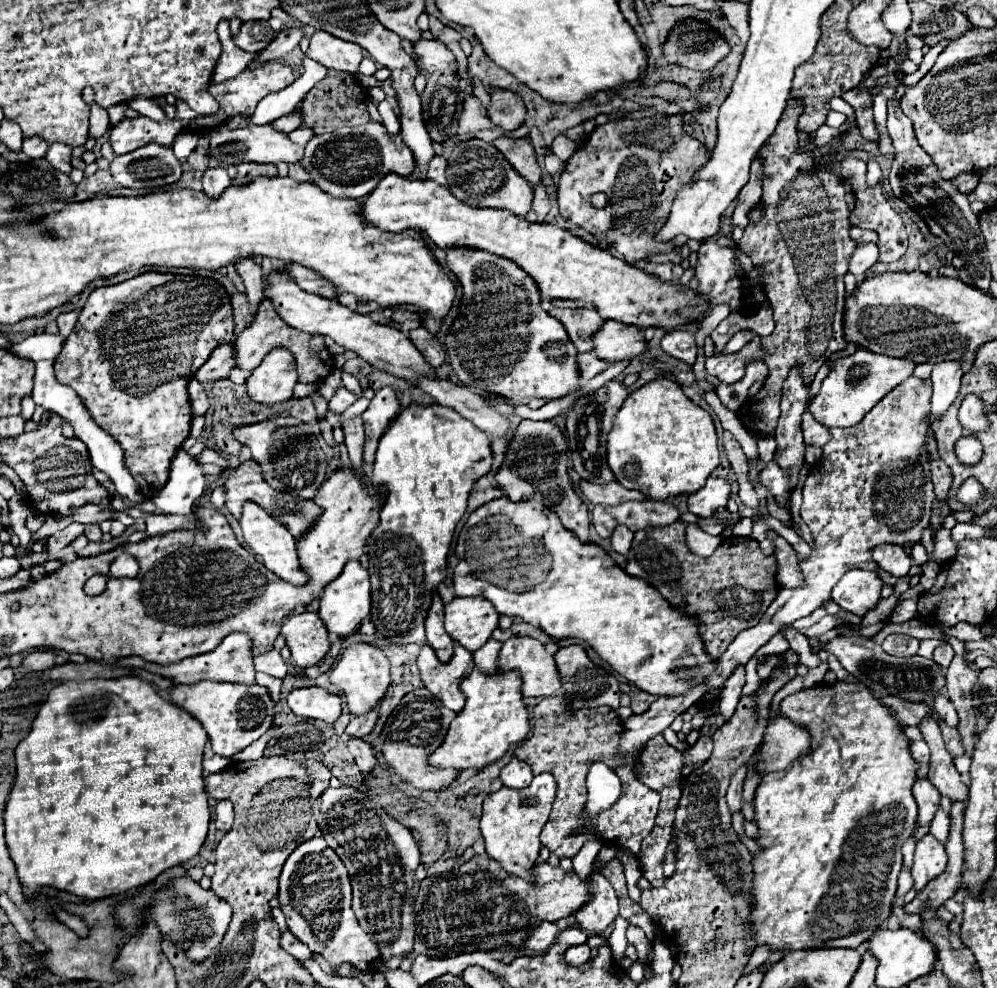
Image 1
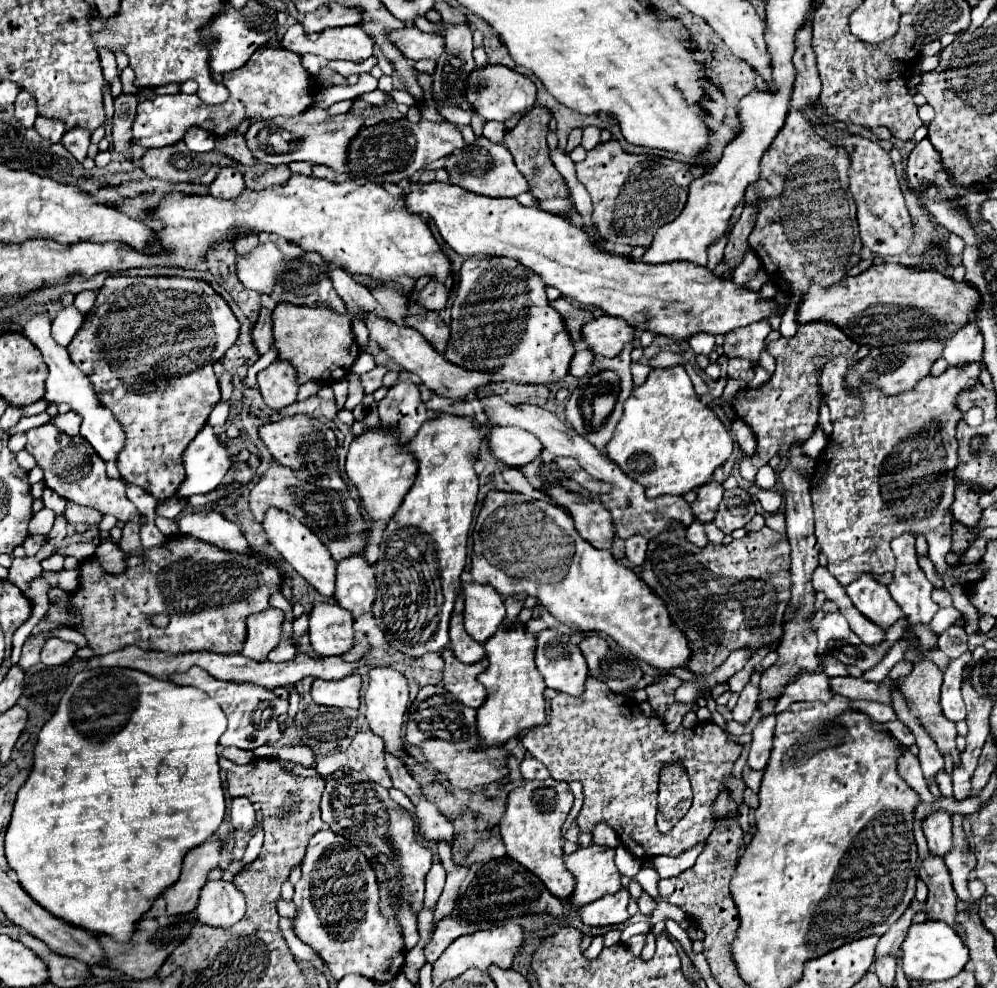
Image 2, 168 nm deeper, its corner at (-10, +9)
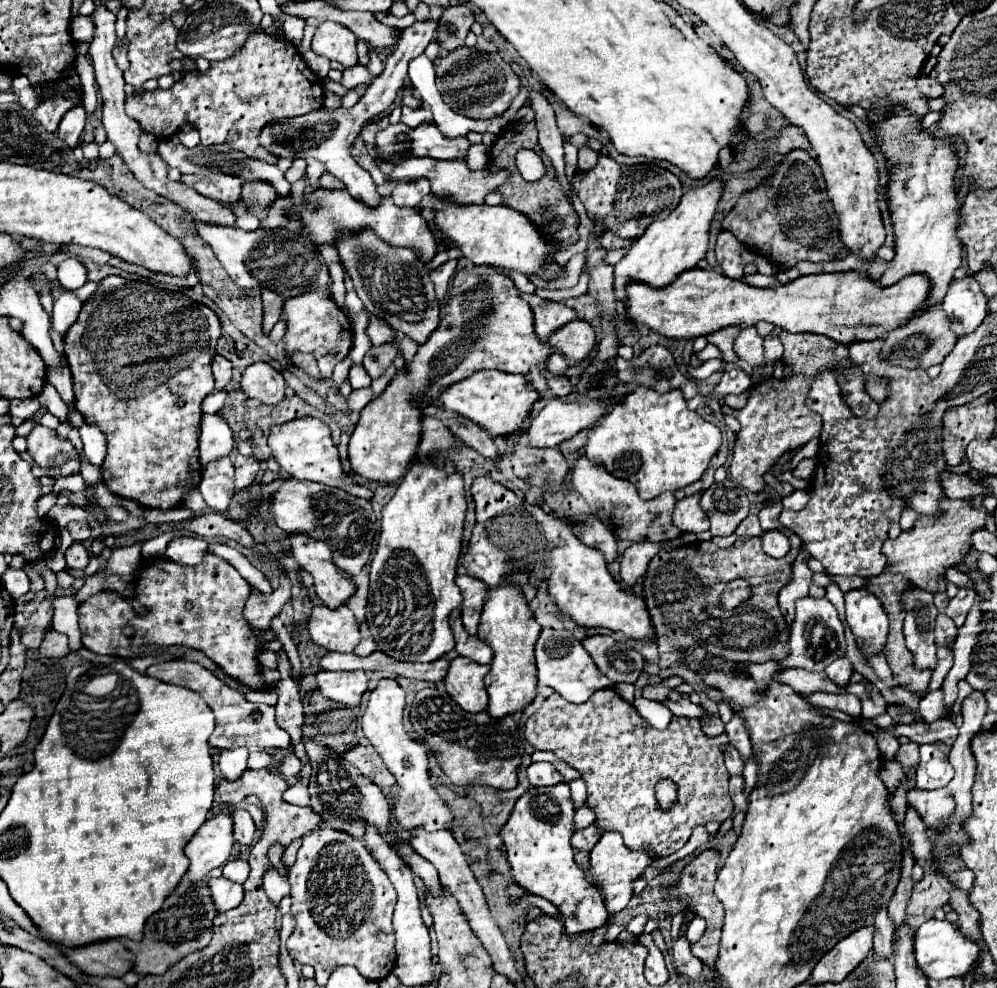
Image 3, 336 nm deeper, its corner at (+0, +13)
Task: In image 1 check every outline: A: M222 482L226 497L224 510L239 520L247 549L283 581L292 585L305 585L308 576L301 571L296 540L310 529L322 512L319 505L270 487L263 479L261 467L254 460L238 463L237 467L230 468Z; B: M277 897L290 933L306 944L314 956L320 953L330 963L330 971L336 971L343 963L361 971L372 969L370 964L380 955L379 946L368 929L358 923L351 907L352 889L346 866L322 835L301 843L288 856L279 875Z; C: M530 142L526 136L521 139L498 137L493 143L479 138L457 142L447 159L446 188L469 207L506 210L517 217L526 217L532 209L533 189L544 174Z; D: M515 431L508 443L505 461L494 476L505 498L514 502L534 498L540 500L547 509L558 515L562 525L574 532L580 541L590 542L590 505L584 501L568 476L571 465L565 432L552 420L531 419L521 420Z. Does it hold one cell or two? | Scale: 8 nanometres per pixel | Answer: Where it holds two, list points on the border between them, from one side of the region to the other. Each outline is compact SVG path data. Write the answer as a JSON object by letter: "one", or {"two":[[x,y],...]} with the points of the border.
{"A":{"two":[[239,519],[242,504],[246,500],[256,502],[281,522],[295,540]]},"B":"one","C":{"two":[[493,143],[493,146],[510,165],[533,187]]},"D":"one"}

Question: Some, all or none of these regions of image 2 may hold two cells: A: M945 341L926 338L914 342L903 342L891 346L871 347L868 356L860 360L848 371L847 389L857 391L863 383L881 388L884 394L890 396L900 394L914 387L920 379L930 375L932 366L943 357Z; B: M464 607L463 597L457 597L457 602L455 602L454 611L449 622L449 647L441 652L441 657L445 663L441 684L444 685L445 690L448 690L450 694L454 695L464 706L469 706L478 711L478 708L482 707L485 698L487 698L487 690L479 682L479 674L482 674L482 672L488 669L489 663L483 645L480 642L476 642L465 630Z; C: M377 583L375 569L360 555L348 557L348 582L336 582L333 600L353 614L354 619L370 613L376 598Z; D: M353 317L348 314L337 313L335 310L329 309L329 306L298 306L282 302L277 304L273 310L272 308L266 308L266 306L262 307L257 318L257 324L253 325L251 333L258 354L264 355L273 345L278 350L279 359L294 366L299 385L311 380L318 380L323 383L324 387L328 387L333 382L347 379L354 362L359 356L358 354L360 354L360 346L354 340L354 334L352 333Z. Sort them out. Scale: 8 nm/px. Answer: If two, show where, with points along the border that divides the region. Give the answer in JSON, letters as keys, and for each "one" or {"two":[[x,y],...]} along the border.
{"A":"one","B":{"two":[[448,648],[463,663],[474,663],[485,657]]},"C":"one","D":{"two":[[273,310],[271,314],[273,344]]}}

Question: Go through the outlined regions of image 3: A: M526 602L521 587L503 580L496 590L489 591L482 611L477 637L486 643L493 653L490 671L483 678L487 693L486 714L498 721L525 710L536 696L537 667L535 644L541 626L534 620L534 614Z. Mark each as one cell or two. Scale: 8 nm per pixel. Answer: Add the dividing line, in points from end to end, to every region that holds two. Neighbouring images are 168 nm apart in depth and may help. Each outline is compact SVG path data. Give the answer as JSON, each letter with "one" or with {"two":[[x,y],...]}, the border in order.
{"A":"one"}

